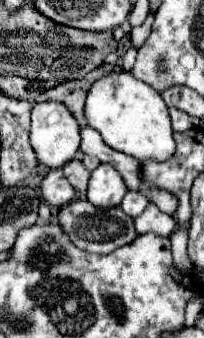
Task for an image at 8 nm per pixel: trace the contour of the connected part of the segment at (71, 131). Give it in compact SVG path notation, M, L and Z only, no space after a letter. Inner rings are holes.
M40 102L32 110L32 128L30 128L30 146L36 154L36 160L48 168L62 168L68 164L80 148L80 128L74 116L60 102Z

